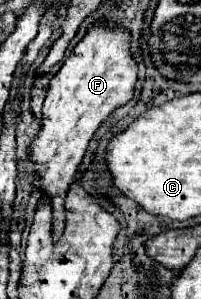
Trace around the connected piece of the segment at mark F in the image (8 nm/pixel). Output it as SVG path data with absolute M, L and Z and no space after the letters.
M95 21L49 83L43 103L43 127L31 143L31 159L35 163L35 175L39 175L39 189L47 197L51 197L53 203L55 241L59 241L59 237L63 235L67 219L67 189L77 175L87 145L99 125L115 109L123 107L127 101L133 99L137 73L139 67L131 53L131 33L121 25L111 25L109 21Z

